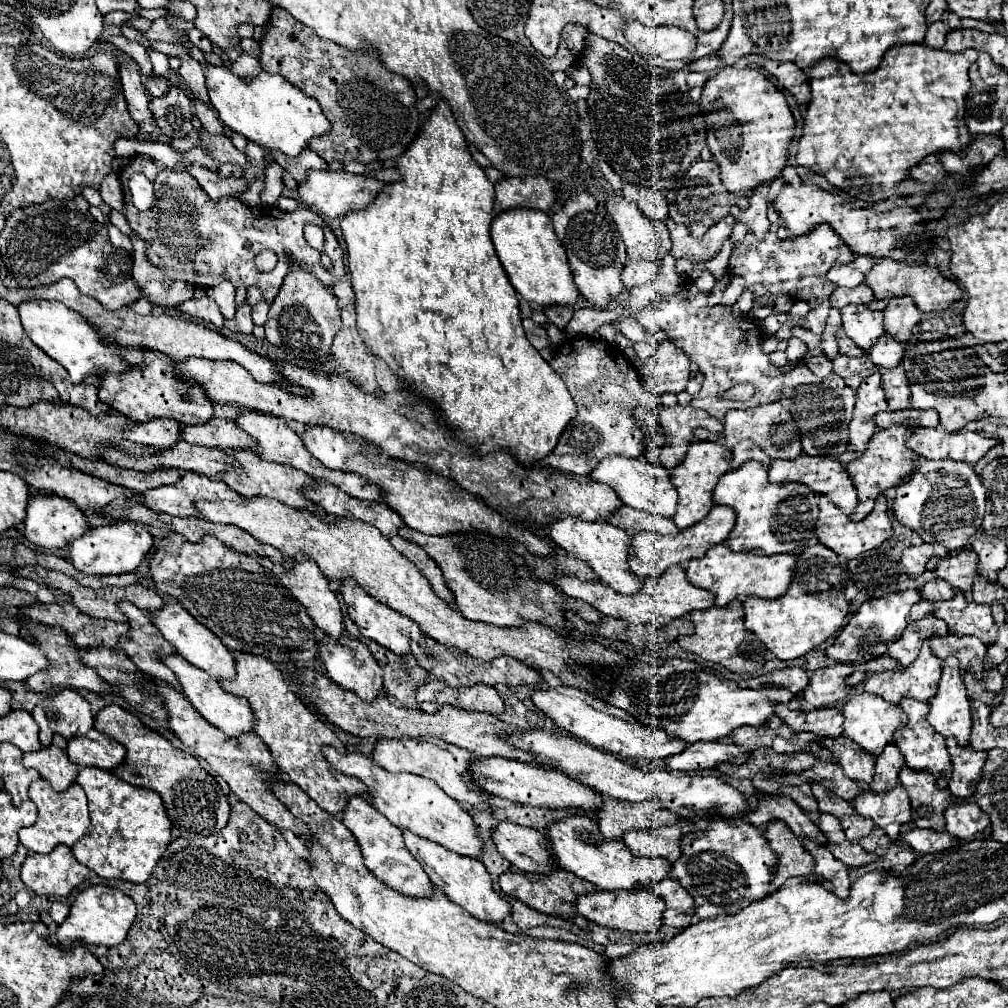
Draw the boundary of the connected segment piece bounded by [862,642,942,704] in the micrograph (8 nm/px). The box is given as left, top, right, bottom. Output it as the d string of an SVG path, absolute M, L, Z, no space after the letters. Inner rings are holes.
M924 642L918 658L910 666L898 670L874 672L862 682L862 688L866 692L882 696L892 704L898 704L902 696L928 702L934 696L940 670L942 670L940 660L932 654L928 642Z

